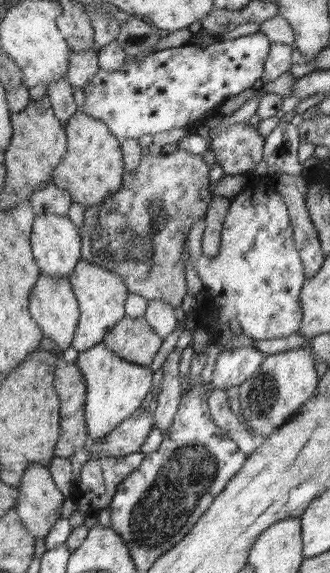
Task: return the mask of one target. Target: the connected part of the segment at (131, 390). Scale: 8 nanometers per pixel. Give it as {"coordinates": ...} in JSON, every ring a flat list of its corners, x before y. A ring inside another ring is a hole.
{"coordinates":[[102,343,85,351,79,351,74,363,86,381,85,425,92,443,103,439,125,418,146,406,146,398,158,377,157,374,152,373,149,366,128,362]]}

